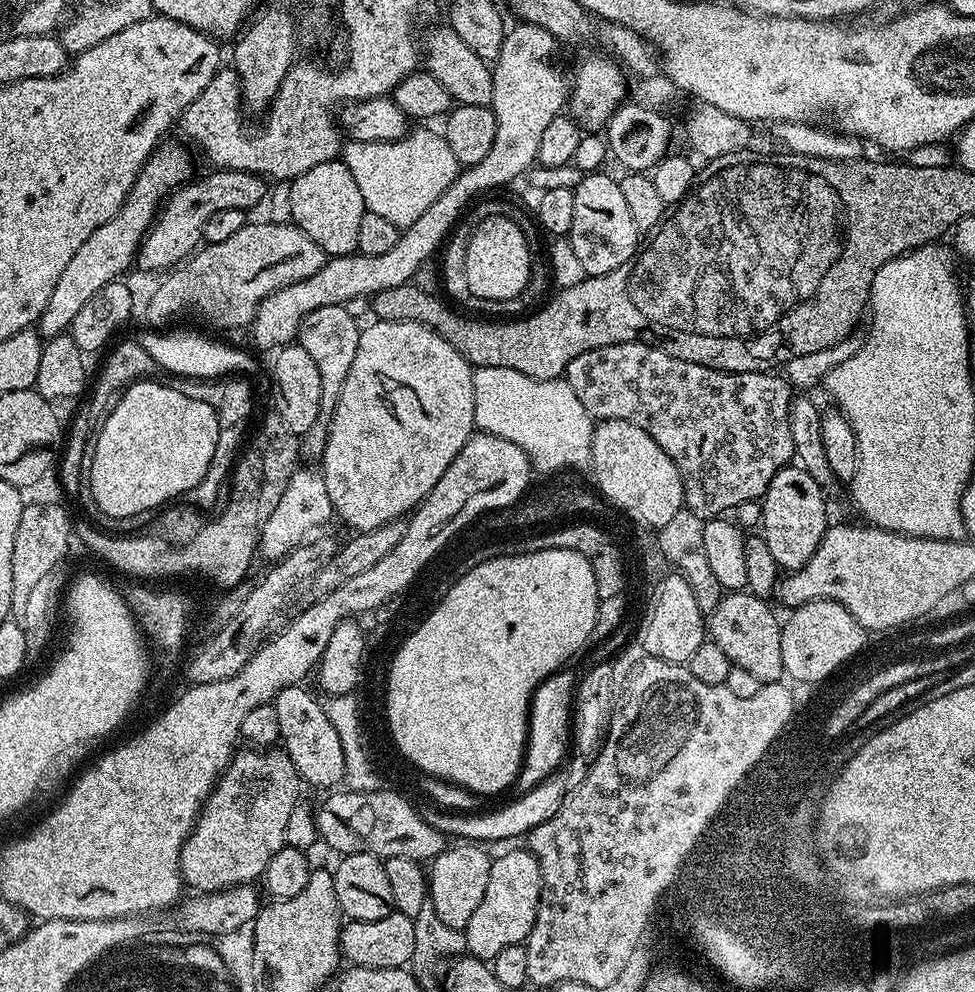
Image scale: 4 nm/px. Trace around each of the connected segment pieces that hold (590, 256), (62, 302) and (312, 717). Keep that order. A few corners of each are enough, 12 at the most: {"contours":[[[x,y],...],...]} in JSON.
{"contours":[[[601,170],[572,188],[567,238],[585,276],[637,255],[641,233],[619,179]],[[161,143],[122,206],[70,258],[38,321],[59,336],[133,267],[192,156]],[[303,685],[273,704],[281,743],[307,785],[339,785],[342,744]]]}

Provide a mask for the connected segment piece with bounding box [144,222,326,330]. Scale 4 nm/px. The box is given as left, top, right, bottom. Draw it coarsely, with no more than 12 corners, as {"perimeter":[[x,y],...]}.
{"perimeter":[[245,222],[152,292],[144,316],[251,325],[326,259],[289,222]]}

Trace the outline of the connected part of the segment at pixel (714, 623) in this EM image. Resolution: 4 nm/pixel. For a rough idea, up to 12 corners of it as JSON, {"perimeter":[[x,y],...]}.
{"perimeter":[[728,592],[706,620],[733,668],[785,675],[782,620],[765,597]]}

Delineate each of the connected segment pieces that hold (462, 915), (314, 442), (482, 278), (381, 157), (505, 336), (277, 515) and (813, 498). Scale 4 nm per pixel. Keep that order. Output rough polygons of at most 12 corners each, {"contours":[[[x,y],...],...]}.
{"contours":[[[456,842],[430,862],[428,898],[448,926],[470,922],[493,857]],[[345,305],[302,318],[296,340],[318,369],[318,418],[303,459],[323,457],[362,328]],[[509,216],[486,218],[468,243],[477,301],[513,300],[534,255]],[[439,131],[342,148],[364,207],[409,228],[456,180]],[[416,282],[371,297],[418,322],[476,368],[559,380],[624,334],[570,324],[570,294],[523,318],[471,320]],[[297,467],[258,549],[280,560],[334,509],[323,473]],[[802,467],[774,474],[760,524],[781,570],[806,566],[830,527]]]}

